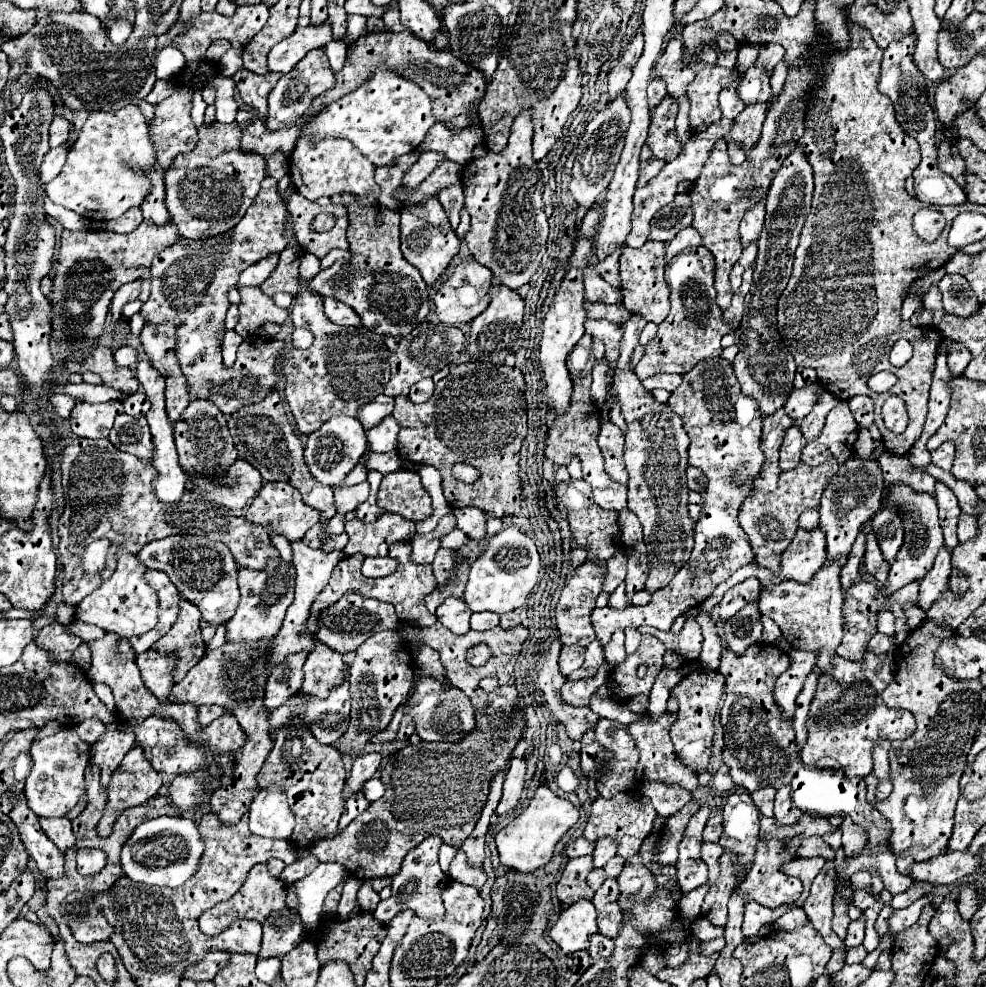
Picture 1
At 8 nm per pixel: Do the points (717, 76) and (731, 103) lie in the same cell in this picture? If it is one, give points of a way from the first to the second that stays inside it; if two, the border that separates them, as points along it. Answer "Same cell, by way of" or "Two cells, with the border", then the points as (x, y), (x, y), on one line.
Two cells, with the border (723, 118), (719, 102), (720, 91), (728, 87), (730, 83), (733, 83), (739, 73)

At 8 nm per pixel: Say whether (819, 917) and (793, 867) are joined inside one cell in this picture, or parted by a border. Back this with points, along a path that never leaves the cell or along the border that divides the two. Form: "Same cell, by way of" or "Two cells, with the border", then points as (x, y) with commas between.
Two cells, with the border (803, 907), (806, 899), (809, 897), (814, 879), (822, 871), (827, 860)

